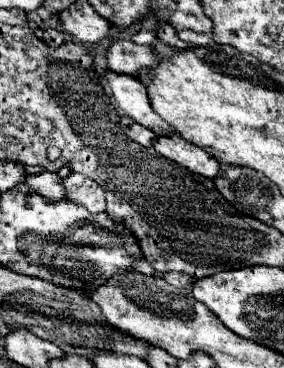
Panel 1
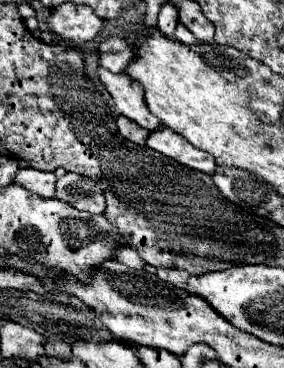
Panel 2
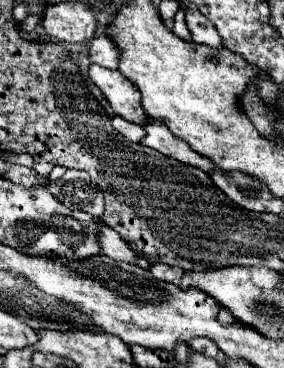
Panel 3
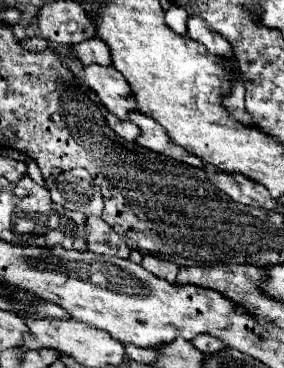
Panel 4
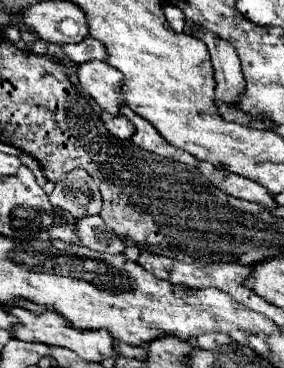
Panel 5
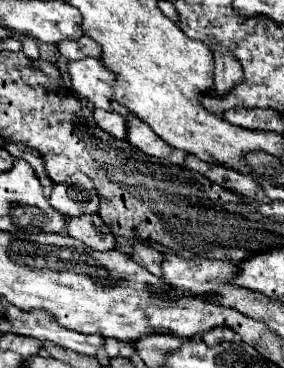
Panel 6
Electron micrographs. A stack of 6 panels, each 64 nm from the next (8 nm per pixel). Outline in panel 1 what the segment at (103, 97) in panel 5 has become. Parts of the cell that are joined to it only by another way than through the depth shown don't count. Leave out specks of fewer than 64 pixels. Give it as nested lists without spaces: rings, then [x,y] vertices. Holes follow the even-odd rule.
[[[110,70],[104,73],[108,86],[112,88],[112,94],[118,102],[118,106],[134,118],[144,128],[150,128],[158,136],[170,136],[174,130],[150,108],[148,94],[144,84],[136,76],[118,74]]]

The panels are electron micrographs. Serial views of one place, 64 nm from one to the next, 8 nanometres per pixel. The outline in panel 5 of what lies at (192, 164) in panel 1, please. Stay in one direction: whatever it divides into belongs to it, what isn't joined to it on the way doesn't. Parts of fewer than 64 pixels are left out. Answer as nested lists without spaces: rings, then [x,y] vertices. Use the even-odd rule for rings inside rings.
[[[124,108],[124,116],[134,124],[134,128],[136,128],[136,132],[132,134],[132,142],[138,146],[138,148],[142,148],[142,150],[146,150],[146,152],[152,152],[152,154],[158,154],[158,156],[164,156],[164,158],[170,158],[170,160],[176,160],[176,162],[184,162],[184,164],[196,164],[196,158],[192,156],[192,154],[188,154],[188,152],[184,152],[184,150],[178,150],[178,148],[174,148],[172,144],[168,144],[158,132],[156,132],[156,128],[148,122],[148,120],[144,120],[144,118],[140,118],[138,114],[134,114],[132,110],[128,110],[128,108]]]

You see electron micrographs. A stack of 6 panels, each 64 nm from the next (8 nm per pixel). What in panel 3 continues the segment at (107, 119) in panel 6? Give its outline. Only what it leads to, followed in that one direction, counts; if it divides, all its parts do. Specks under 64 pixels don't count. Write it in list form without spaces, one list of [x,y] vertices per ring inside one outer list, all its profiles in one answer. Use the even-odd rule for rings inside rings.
[[[114,116],[112,118],[112,126],[118,134],[122,134],[126,140],[130,142],[140,142],[144,138],[144,128],[140,124],[132,124],[132,122],[126,122],[124,118],[120,116]]]

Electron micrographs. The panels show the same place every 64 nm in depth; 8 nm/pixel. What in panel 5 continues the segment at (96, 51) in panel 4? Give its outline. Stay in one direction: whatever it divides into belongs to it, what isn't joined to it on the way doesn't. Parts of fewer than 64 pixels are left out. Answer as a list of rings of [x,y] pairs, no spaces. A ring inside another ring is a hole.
[[[90,36],[78,44],[64,44],[62,48],[64,48],[64,54],[76,64],[82,64],[88,60],[106,60],[106,48]]]

